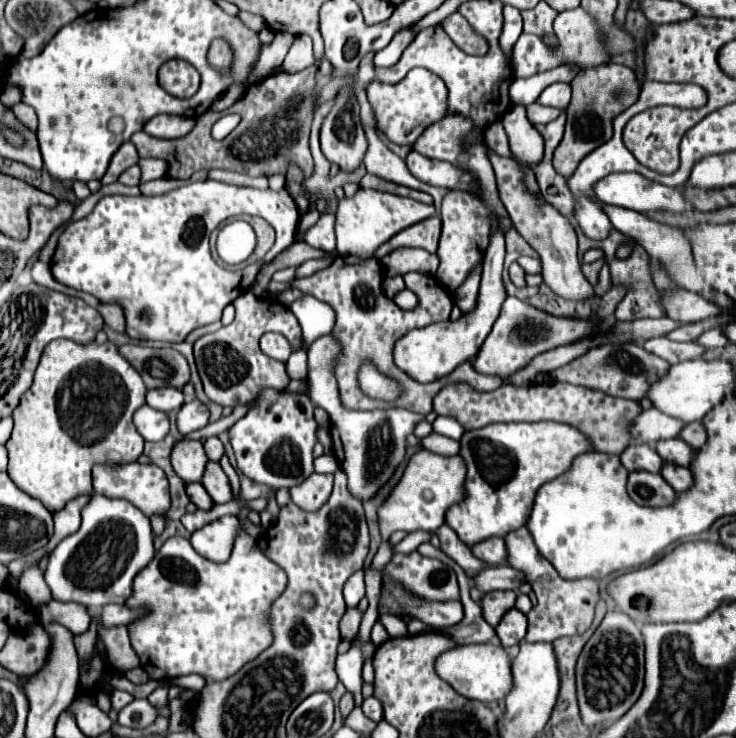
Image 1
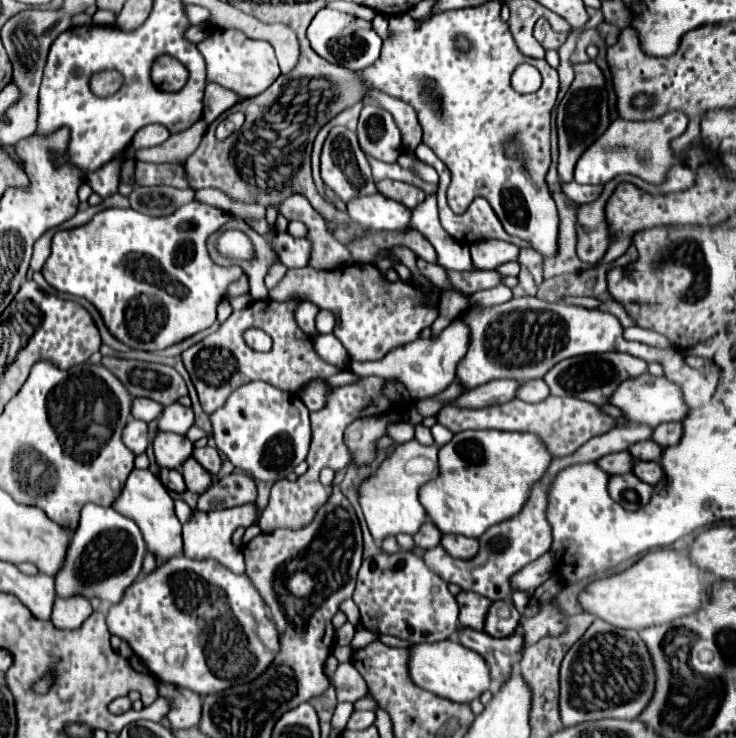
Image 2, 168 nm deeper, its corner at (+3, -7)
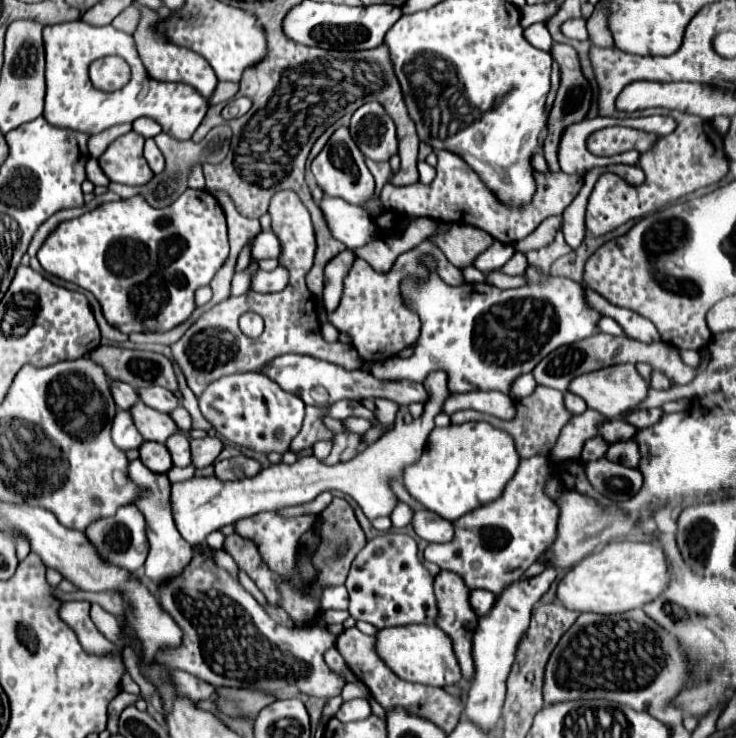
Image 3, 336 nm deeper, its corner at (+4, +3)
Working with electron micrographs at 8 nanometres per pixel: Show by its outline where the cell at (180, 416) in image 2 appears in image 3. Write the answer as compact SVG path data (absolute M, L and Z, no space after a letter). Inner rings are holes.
M151 386L151 388L137 388L137 396L143 404L147 404L149 408L155 408L159 412L165 412L169 414L177 404L179 400L165 388L159 388L159 386Z

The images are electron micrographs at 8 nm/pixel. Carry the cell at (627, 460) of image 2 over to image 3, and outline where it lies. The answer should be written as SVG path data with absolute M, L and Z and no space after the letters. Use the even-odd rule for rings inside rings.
M599 436L589 438L589 440L585 442L583 450L581 450L581 460L583 460L583 462L591 462L591 460L603 458L607 446L609 446L609 444L607 444L603 438L599 438Z

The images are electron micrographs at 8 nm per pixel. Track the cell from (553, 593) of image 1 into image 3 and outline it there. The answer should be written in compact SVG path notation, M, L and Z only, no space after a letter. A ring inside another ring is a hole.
M547 456L521 460L517 472L505 484L503 494L493 502L475 508L473 522L467 522L465 518L461 522L455 520L453 540L445 544L429 544L425 548L425 560L459 574L471 590L481 588L498 595L509 582L519 580L557 538L559 506L543 492L549 474L551 466Z

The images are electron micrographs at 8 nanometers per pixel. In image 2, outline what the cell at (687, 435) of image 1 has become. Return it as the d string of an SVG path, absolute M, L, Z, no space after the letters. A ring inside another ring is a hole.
M674 422L674 424L660 424L660 426L654 428L652 440L658 442L658 444L662 444L664 448L668 448L668 446L678 444L680 438L682 438L682 434L684 434L684 432L682 432L682 424L680 424L680 422Z

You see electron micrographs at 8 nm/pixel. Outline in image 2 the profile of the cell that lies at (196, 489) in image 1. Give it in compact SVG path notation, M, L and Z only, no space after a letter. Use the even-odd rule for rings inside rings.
M162 468L162 476L160 476L160 480L162 480L164 486L168 486L170 490L174 490L174 492L178 492L178 494L186 492L186 482L184 482L184 478L182 478L180 472L170 472L170 470Z

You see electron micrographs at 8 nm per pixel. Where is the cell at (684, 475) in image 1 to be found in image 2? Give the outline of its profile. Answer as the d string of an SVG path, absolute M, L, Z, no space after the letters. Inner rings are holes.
M636 462L634 464L634 474L644 480L646 484L658 484L660 480L664 480L664 470L658 462Z

